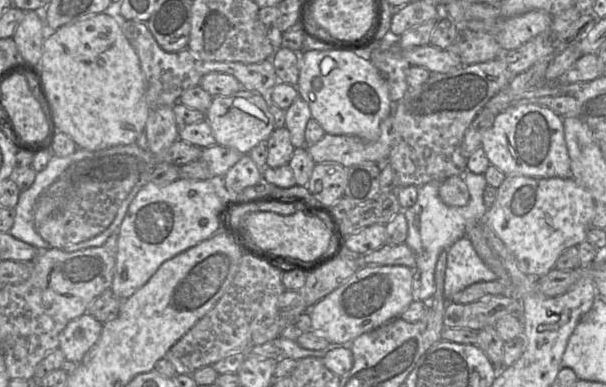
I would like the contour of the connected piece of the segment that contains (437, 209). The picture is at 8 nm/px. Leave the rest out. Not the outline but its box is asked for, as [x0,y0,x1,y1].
[403,171,488,301]

